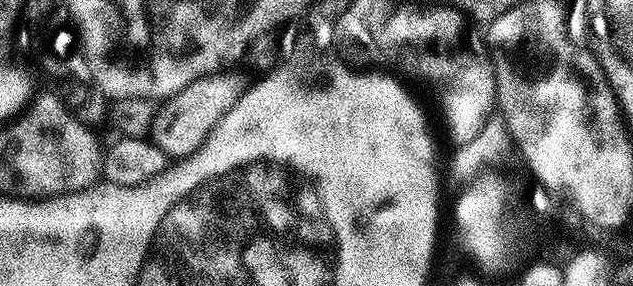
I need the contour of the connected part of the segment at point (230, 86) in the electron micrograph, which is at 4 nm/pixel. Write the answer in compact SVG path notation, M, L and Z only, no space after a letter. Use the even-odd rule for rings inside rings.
M230 71L196 79L188 83L184 91L165 98L157 106L154 125L148 134L149 140L153 141L160 151L164 151L167 158L190 157L206 142L208 135L220 123L220 119L238 102L239 96L238 81Z

